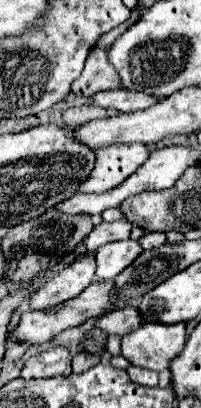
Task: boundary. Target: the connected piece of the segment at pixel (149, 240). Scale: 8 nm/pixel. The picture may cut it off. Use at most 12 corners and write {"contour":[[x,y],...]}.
{"contour":[[147,232],[139,238],[143,250],[159,248],[167,242],[163,232]]}

